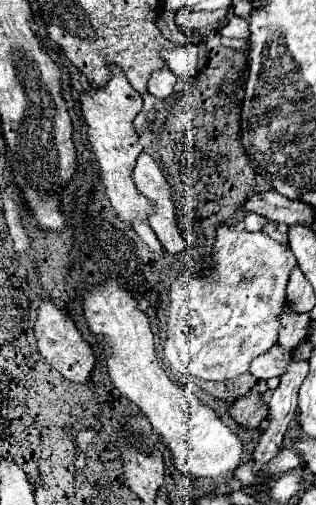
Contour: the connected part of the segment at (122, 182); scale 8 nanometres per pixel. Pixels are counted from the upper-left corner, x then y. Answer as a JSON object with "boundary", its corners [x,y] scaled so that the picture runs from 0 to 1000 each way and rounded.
{"boundary":[[[358,131],[358,154],[339,162],[332,174],[301,174],[294,186],[263,186],[256,190],[256,214],[269,242],[282,250],[282,281],[301,301],[301,317],[313,321],[320,337],[320,356],[339,372],[339,392],[351,396],[351,408],[370,420],[370,432],[383,432],[396,444],[421,448],[427,436],[465,440],[472,428],[491,420],[491,408],[472,392],[459,392],[421,360],[421,333],[453,301],[453,289],[440,285],[440,269],[421,257],[421,234],[446,218],[453,202],[446,190],[408,170],[402,154]]]}

